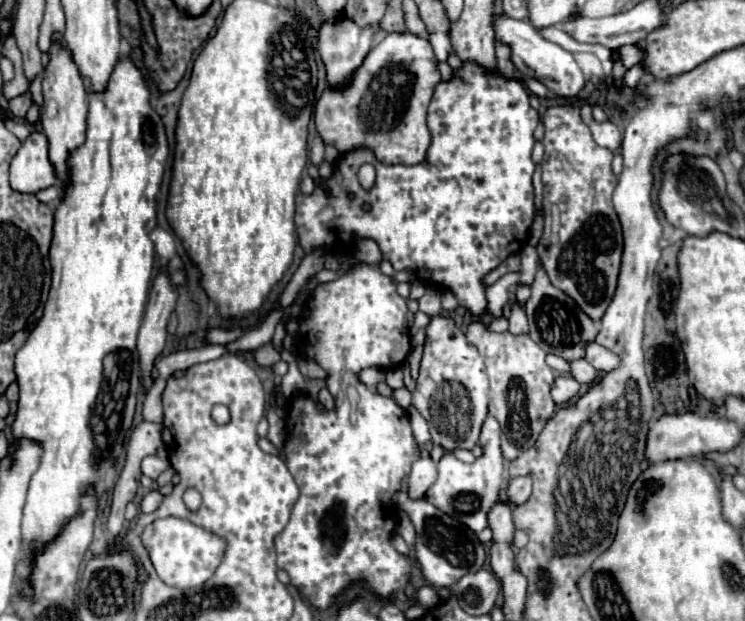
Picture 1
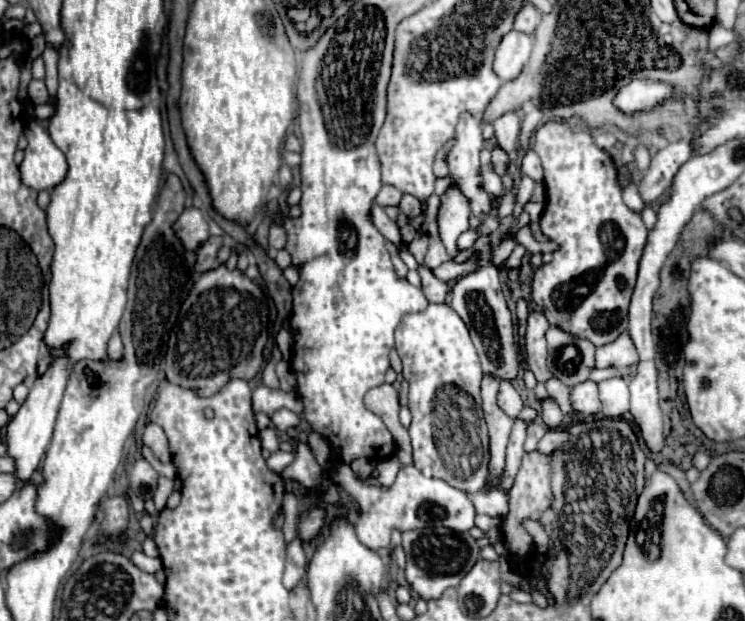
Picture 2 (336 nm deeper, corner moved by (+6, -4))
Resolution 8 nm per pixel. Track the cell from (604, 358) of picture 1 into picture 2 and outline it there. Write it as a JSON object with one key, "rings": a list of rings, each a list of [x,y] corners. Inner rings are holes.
{"rings":[[[622,333],[614,343],[596,349],[596,367],[626,367],[638,363],[638,351],[628,333]]]}

